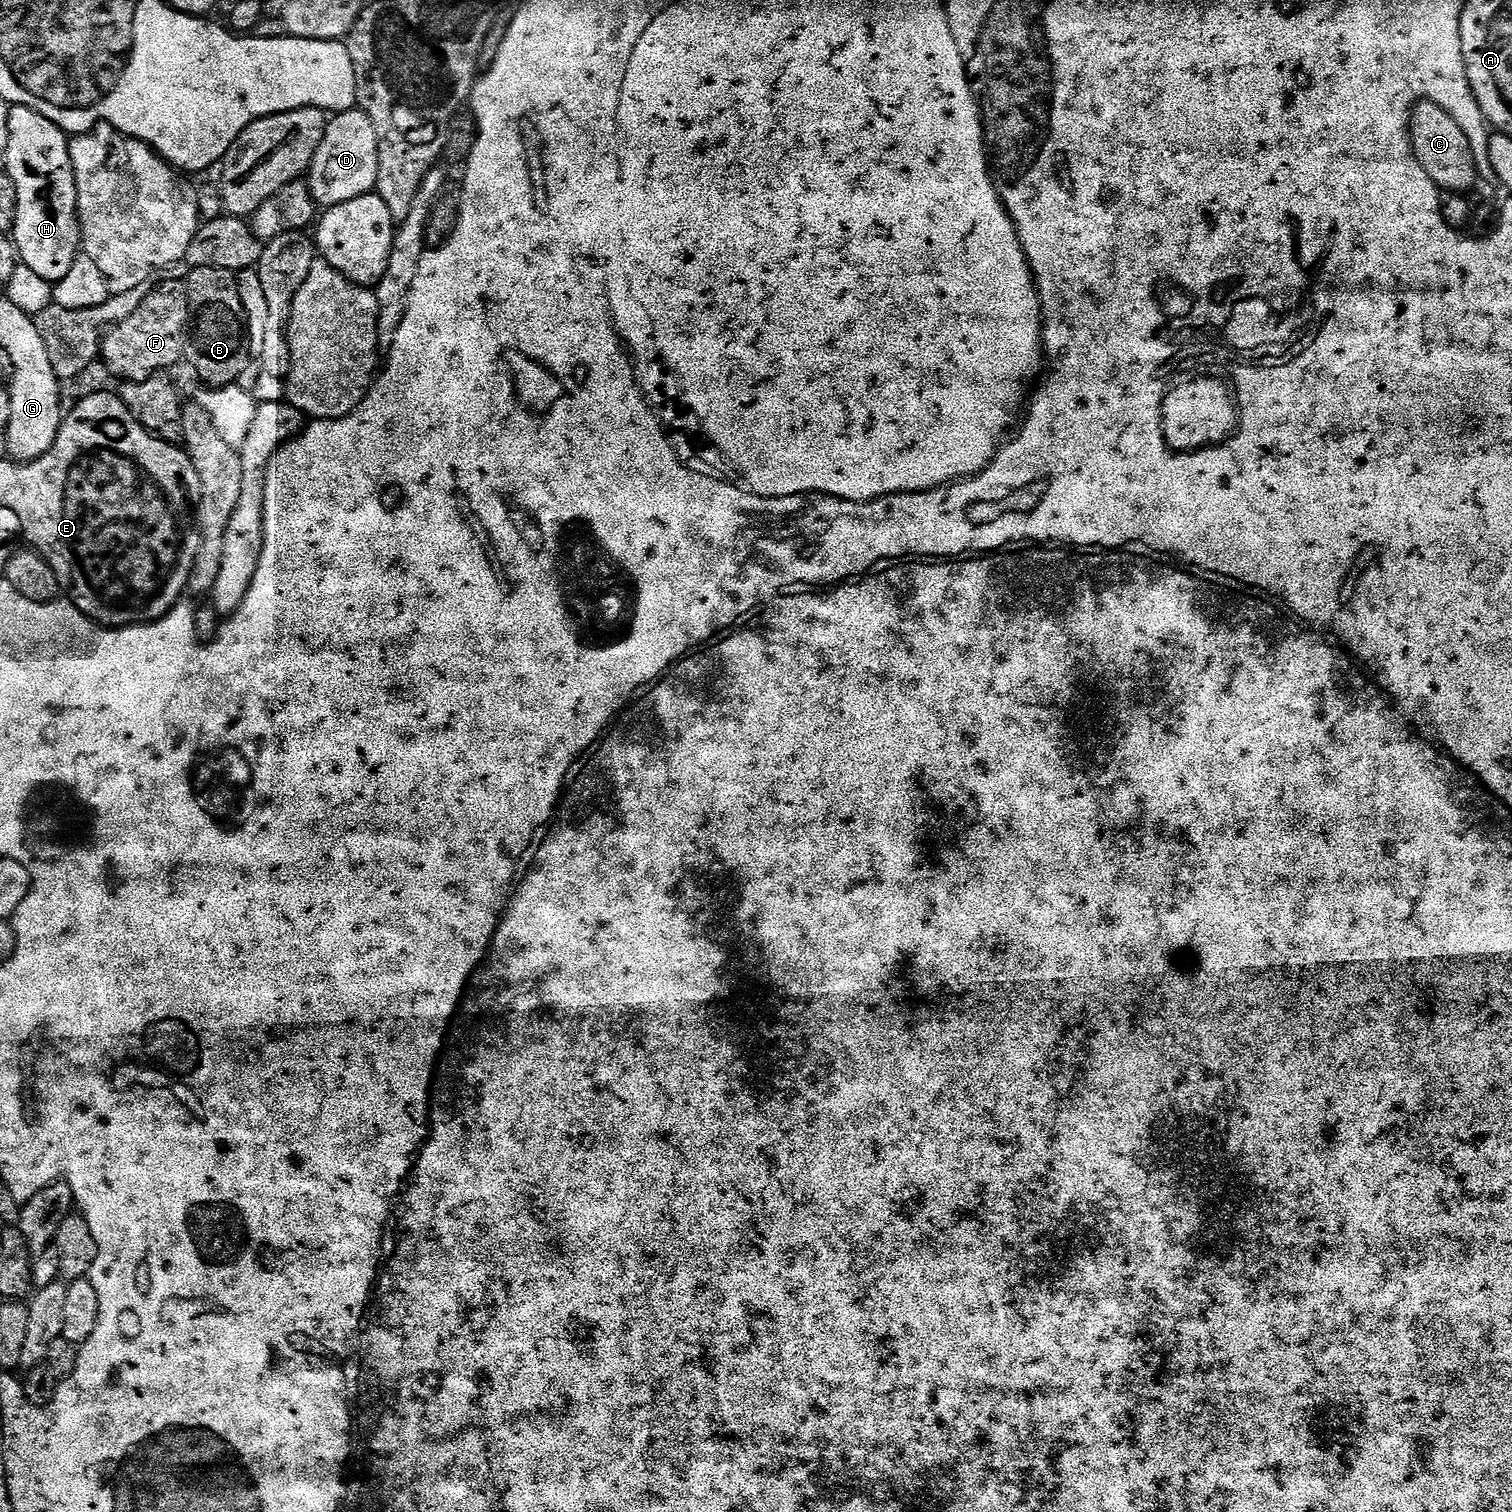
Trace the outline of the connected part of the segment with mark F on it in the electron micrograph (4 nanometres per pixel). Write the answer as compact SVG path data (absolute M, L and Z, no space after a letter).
M161 279L150 294L150 298L146 298L146 302L142 302L142 306L138 306L138 310L134 310L134 314L130 314L130 318L126 318L126 322L116 324L115 327L108 329L104 342L100 346L102 364L104 360L105 366L117 376L117 381L120 382L145 380L159 372L172 370L176 363L181 363L184 355L189 319L190 305L187 283L184 280Z

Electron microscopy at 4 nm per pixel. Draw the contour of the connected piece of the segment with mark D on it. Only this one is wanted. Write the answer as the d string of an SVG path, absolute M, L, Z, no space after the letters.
M359 110L335 113L328 121L328 129L325 130L322 142L316 151L316 157L312 160L312 164L306 173L308 188L317 205L330 209L336 204L350 202L350 198L367 196L375 189L377 178L378 134L374 130L374 122L365 112Z

